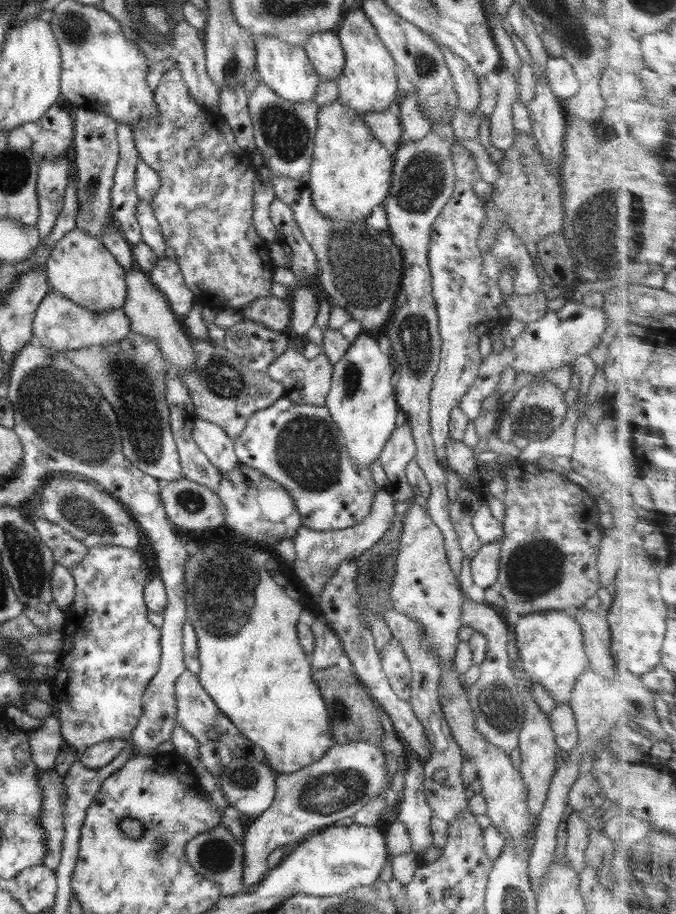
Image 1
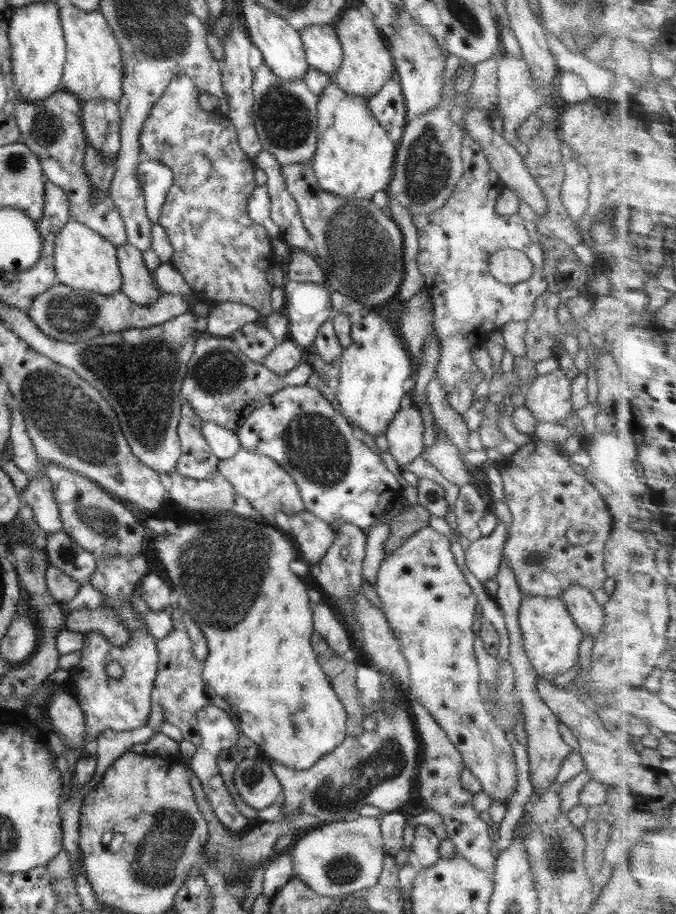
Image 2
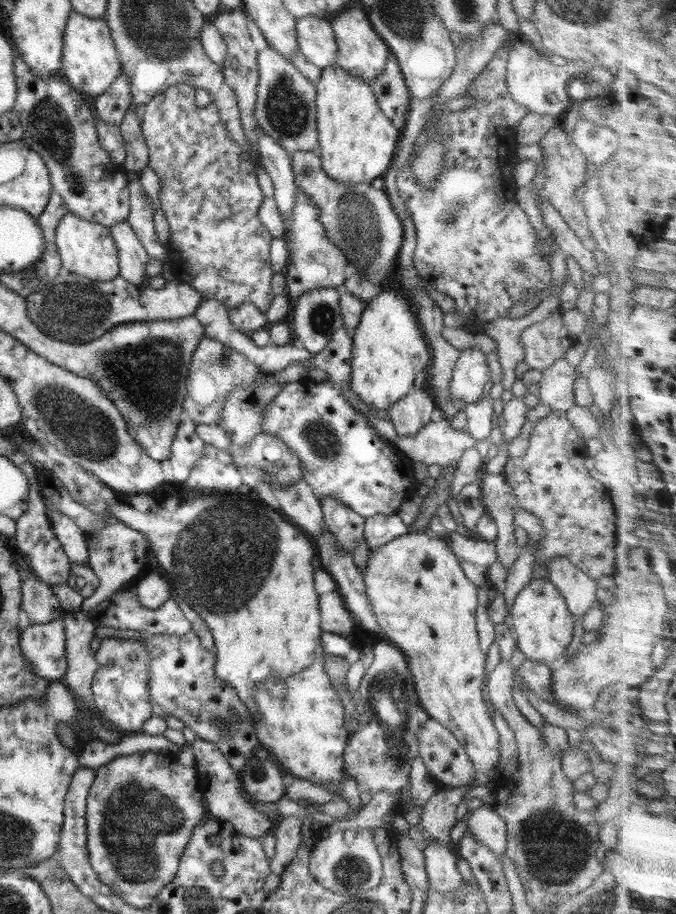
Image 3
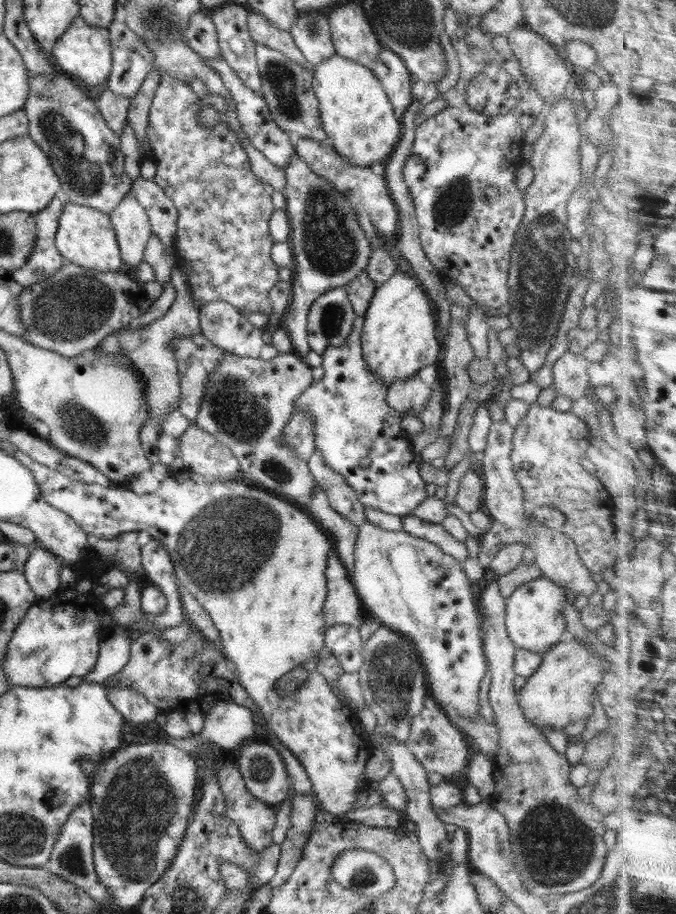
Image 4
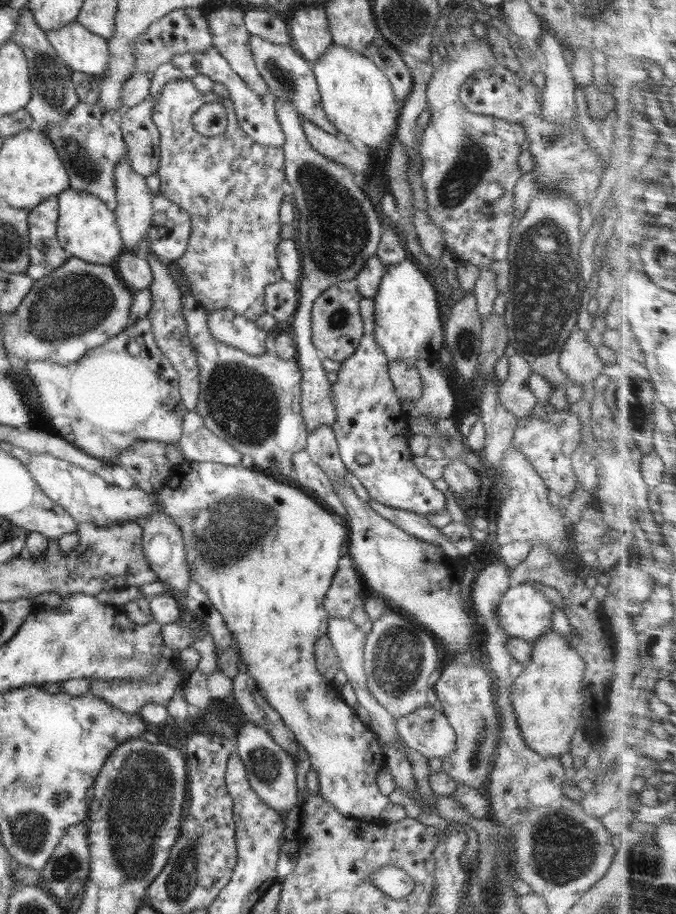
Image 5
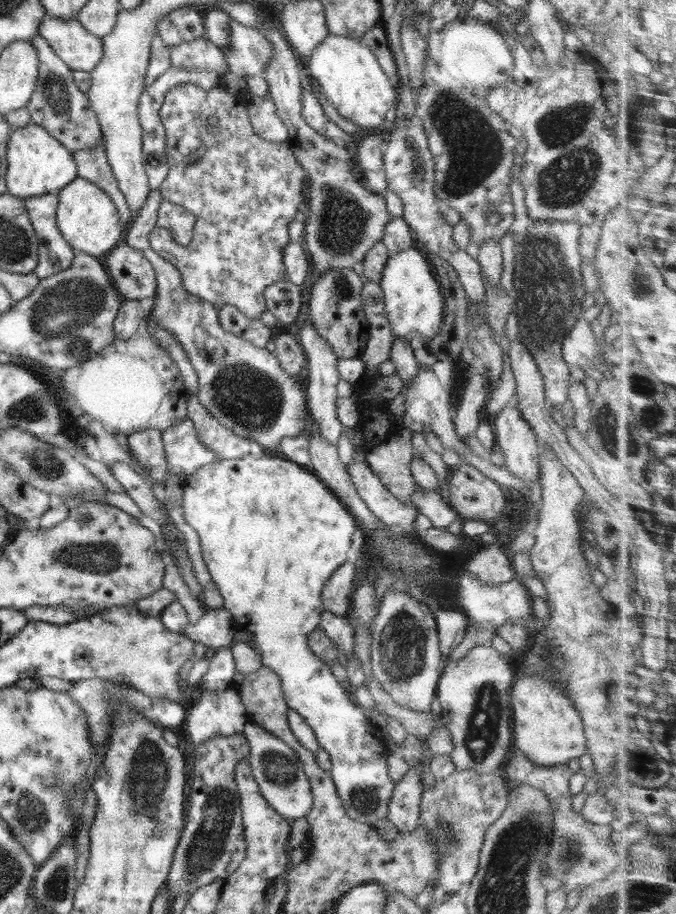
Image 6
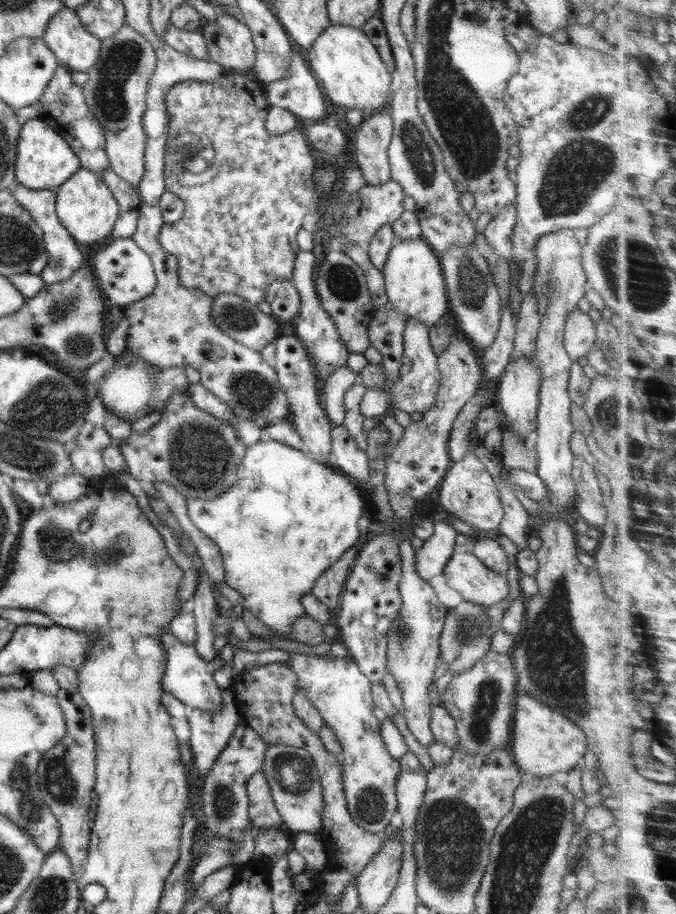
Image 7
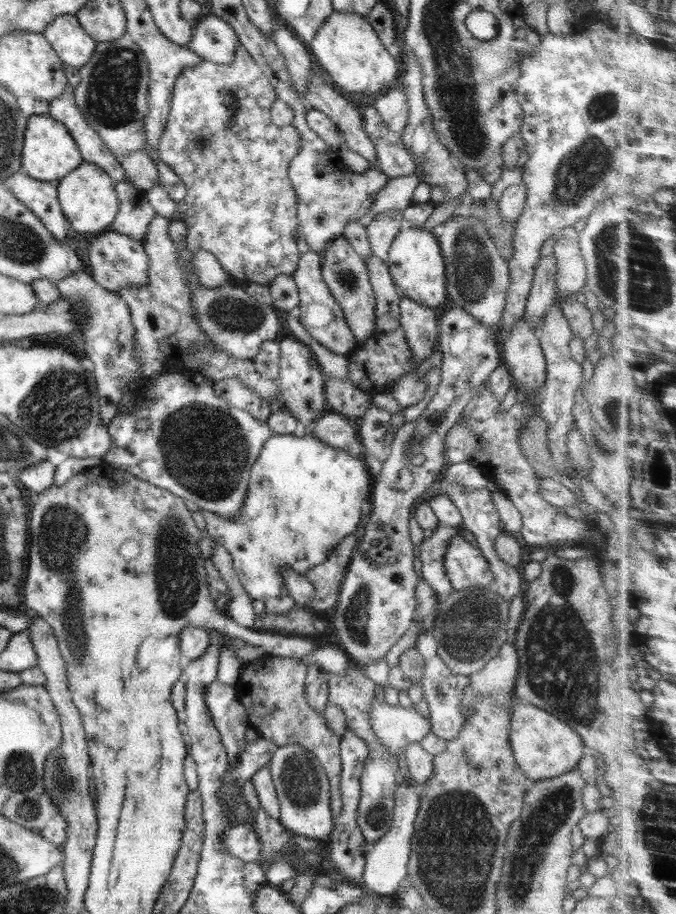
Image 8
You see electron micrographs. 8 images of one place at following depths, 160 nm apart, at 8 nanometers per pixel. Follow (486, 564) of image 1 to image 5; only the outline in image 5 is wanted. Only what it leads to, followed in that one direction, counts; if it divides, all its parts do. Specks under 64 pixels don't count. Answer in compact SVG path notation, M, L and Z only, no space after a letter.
M369 498L368 504L378 514L382 515L398 528L406 531L410 536L415 536L420 540L434 543L440 547L449 541L439 528L434 527L426 519L426 515L408 512L408 510L400 508L392 508L385 504L380 504L377 500L372 500L371 498Z

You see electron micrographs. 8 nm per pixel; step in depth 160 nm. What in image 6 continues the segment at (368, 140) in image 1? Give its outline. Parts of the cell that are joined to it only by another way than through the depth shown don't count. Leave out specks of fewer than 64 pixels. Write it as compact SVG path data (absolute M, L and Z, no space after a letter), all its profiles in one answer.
M329 34L312 51L305 72L316 83L319 92L336 108L338 115L360 125L364 131L363 134L382 132L386 128L386 114L390 110L390 105L398 99L397 90L389 83L388 77L376 60L374 53L364 46L360 39Z

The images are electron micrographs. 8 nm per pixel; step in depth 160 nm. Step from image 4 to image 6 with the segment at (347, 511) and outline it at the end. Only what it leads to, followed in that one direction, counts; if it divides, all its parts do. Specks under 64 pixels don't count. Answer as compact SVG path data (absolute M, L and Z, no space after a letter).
M310 322L302 325L300 329L300 341L302 348L305 350L307 358L307 366L305 371L305 393L307 396L307 407L310 411L312 420L318 424L318 432L323 436L323 439L330 444L336 444L343 431L343 424L338 420L336 410L337 384L341 379L338 372L337 362L339 356L332 350L332 347L319 335L315 326Z

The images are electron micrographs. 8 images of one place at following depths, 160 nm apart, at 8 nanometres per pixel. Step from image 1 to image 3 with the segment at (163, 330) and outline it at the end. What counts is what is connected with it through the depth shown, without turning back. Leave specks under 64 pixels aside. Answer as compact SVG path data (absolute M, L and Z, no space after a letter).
M128 220L117 222L110 229L118 250L119 275L134 286L147 284L149 257Z

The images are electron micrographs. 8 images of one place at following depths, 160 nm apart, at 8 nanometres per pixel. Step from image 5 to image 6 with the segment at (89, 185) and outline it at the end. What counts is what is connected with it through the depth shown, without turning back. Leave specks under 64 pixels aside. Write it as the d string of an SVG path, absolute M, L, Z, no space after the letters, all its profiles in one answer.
M104 139L94 148L84 148L76 154L72 153L76 163L78 177L86 179L90 183L104 190L111 201L116 205L119 214L119 223L122 228L128 228L134 215L129 209L124 195L118 189L118 183L111 172L110 164L104 152Z

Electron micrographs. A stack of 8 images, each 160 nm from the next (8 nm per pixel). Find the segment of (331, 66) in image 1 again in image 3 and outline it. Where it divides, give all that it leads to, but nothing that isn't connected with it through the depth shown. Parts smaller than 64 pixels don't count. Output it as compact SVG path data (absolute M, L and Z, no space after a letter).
M316 15L298 18L295 24L299 51L318 68L328 68L337 59L332 22Z

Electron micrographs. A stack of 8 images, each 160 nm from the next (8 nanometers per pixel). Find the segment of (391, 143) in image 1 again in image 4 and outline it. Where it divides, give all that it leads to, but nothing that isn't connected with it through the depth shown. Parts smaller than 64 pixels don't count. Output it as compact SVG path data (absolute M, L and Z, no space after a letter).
M381 45L380 52L377 54L372 70L381 82L384 92L392 103L394 113L401 122L404 113L414 100L411 91L414 80L410 71L398 54L383 45Z

